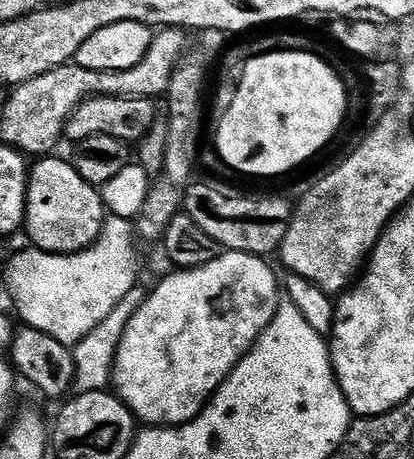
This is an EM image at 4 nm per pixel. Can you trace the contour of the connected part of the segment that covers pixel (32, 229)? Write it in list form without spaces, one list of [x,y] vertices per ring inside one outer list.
[[[45,156],[30,169],[28,179],[28,215],[26,234],[35,248],[44,253],[72,254],[74,247],[74,189],[88,189],[91,184],[78,175],[75,164],[59,161],[59,156]]]

